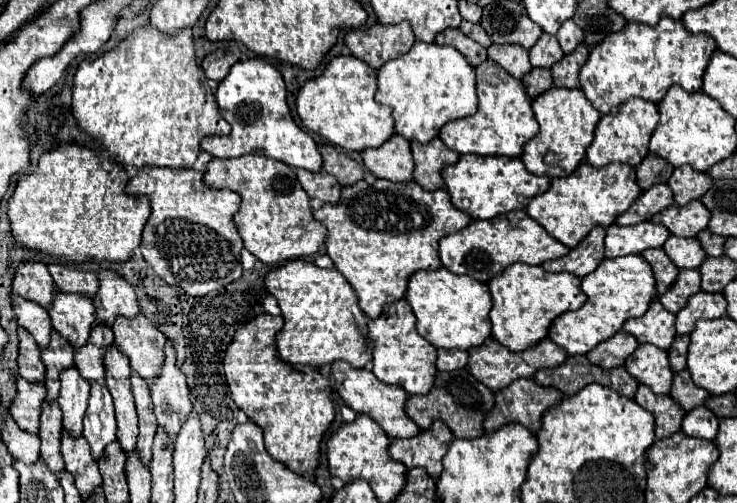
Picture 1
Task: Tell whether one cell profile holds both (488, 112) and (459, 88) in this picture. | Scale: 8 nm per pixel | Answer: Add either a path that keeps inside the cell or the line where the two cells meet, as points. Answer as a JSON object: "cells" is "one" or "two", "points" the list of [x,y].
{"cells":"two","points":[[438,137],[439,131],[445,123],[470,117],[477,112],[478,97],[476,94],[474,68]]}

